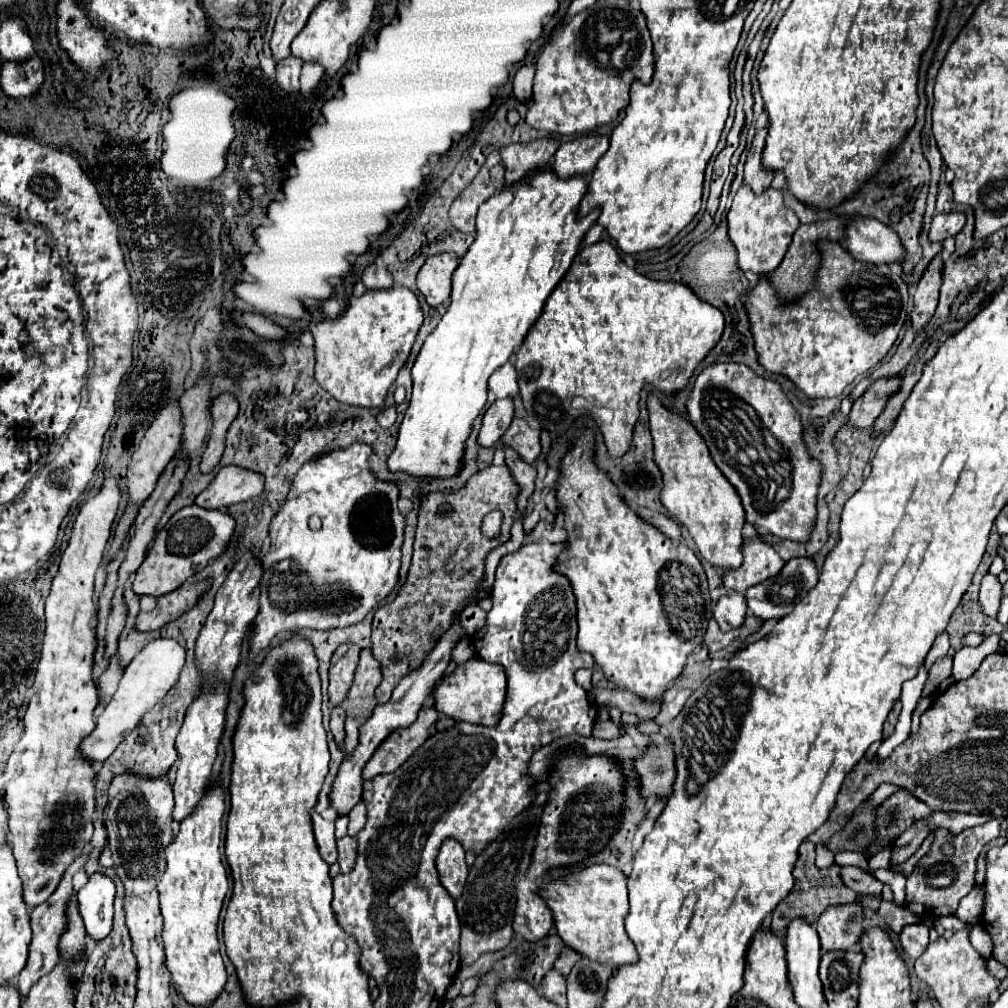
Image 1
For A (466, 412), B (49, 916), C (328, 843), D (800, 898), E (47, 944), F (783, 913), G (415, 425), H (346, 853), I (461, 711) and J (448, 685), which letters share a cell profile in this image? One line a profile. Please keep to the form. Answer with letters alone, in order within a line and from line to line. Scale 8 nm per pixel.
A G
B E
C
D F
H
I J

